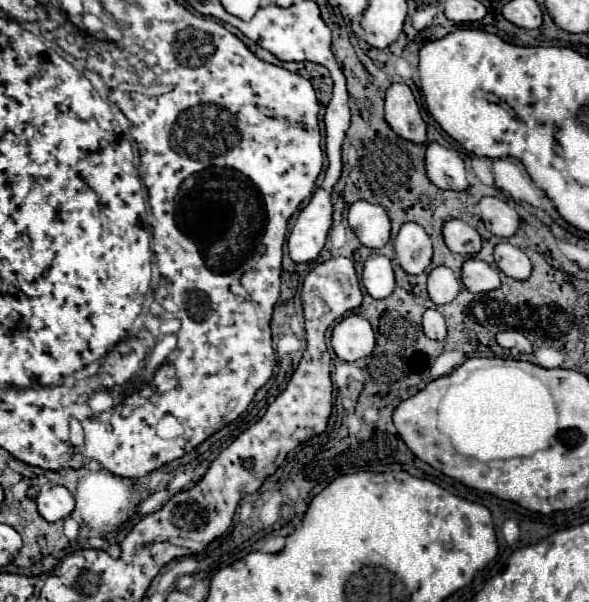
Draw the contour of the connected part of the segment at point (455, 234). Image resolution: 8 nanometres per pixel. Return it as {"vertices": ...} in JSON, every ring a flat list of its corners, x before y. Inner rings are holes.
{"vertices":[[452,219,444,225,442,229,444,233,444,241,446,247,452,253,460,253,460,255,476,255,482,249,482,239,478,235,478,231,474,227,470,227,468,223,460,221,460,219]]}

